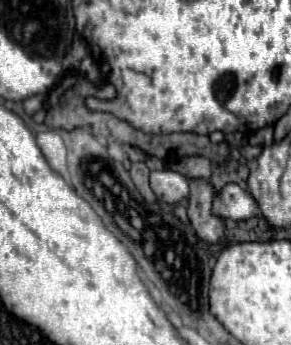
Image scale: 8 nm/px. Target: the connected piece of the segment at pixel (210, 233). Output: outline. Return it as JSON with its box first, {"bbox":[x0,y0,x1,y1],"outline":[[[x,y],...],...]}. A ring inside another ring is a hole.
{"bbox":[187,178,225,242],"outline":[[[203,178],[189,180],[189,186],[191,194],[189,194],[187,216],[191,220],[191,226],[201,240],[217,242],[225,234],[225,220],[211,212],[215,188],[209,184],[209,180]]]}

